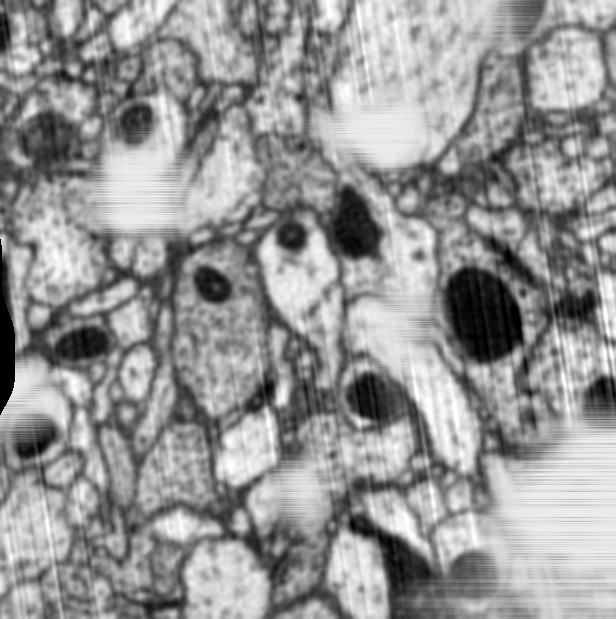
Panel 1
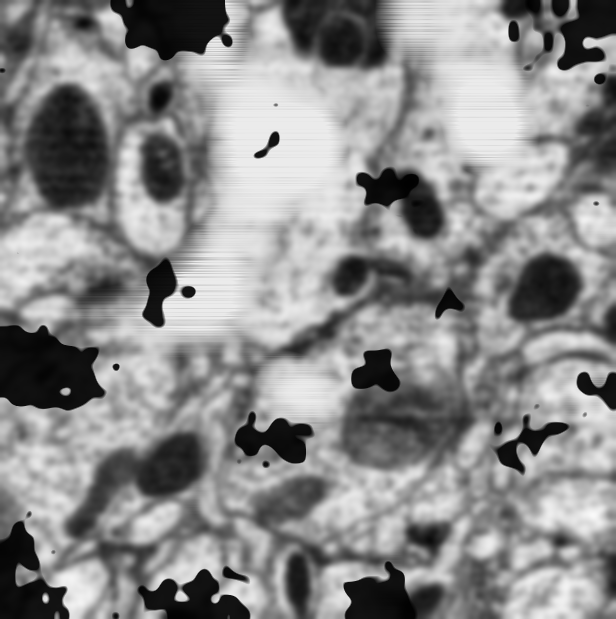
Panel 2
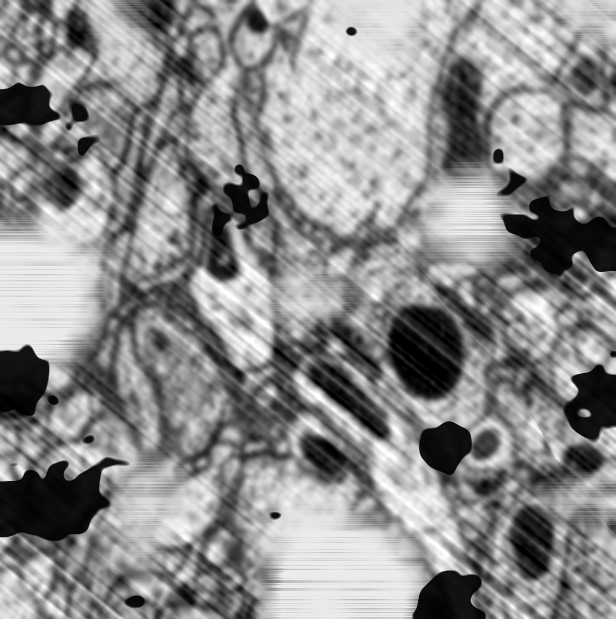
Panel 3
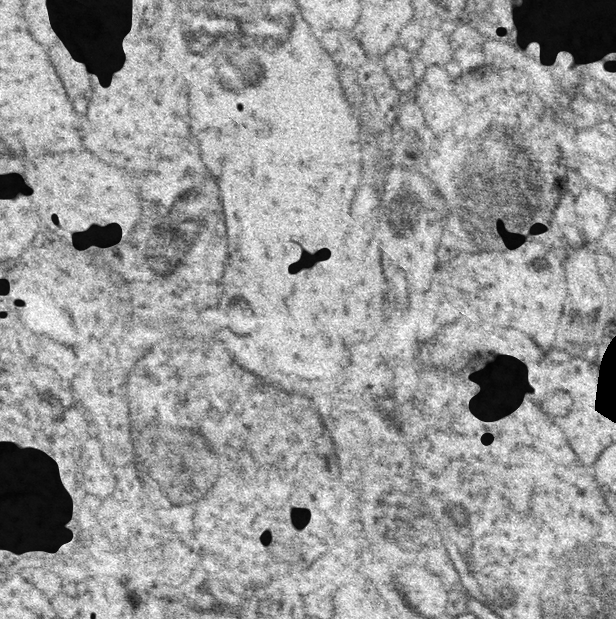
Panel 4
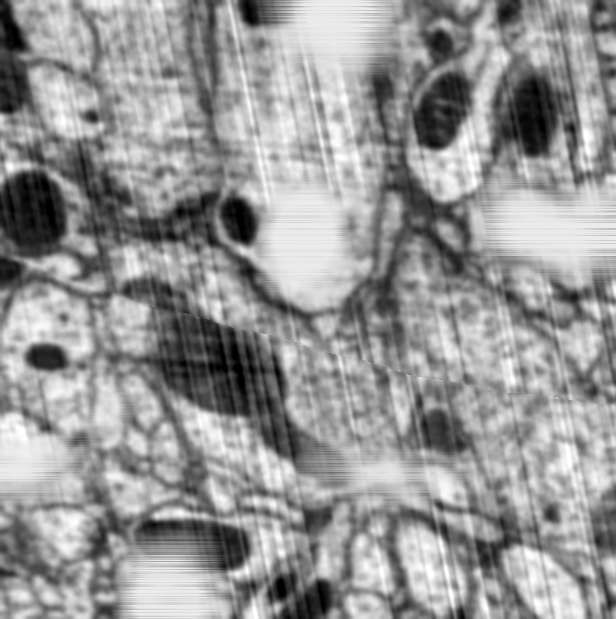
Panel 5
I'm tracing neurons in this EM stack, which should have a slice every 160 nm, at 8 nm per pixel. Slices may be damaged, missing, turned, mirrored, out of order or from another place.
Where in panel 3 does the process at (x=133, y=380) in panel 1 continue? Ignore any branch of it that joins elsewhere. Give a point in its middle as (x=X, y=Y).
(x=70, y=414)

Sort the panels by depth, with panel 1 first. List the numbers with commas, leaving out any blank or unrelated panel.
1, 3, 4, 2, 5

